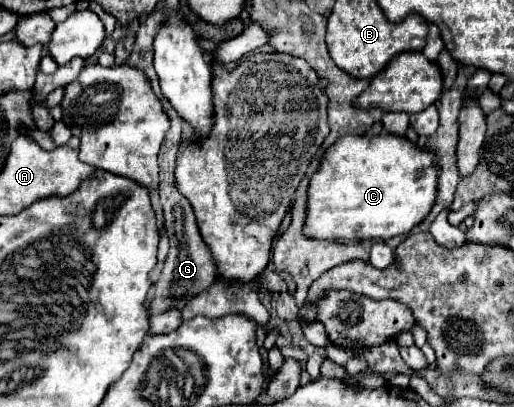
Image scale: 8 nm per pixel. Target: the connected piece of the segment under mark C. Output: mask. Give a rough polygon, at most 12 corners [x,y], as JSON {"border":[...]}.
{"border":[[342,136],[310,180],[304,234],[408,234],[436,200],[424,146]]}

